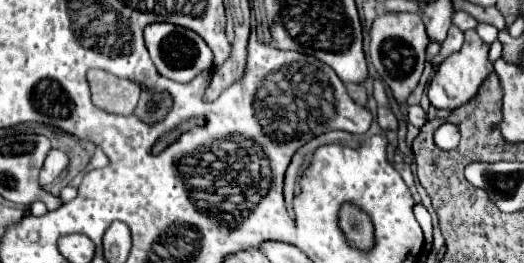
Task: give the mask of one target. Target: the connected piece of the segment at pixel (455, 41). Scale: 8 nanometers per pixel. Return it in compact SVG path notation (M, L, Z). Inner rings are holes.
M451 26L451 28L449 28L449 34L447 34L447 38L445 38L445 42L441 44L441 54L433 58L433 66L441 64L449 54L457 52L457 50L461 48L461 44L463 44L463 32L459 32L459 28Z

